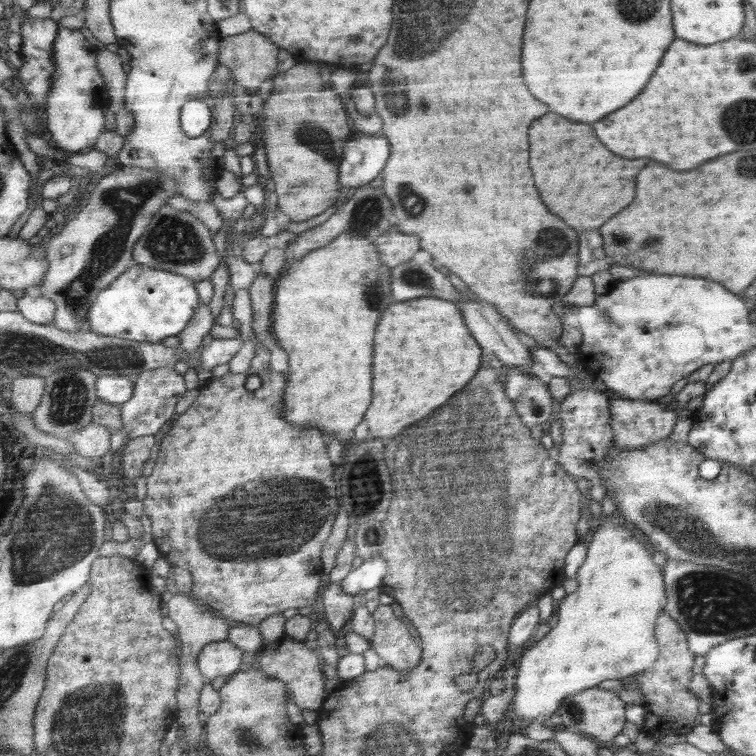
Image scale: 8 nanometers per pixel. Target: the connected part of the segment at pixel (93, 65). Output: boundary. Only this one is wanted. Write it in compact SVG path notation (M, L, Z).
M61 27L54 50L55 84L49 94L49 128L61 150L79 153L94 146L106 131L104 108L110 104L107 86L98 71L99 50L80 34L80 29Z

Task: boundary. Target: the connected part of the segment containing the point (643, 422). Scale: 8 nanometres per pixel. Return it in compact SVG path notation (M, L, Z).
M615 394L610 402L612 432L615 434L614 442L618 449L630 451L668 438L679 417L674 403L664 406L664 404L654 401L624 399Z

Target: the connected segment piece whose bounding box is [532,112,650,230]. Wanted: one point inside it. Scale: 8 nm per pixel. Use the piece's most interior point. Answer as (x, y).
(606, 183)

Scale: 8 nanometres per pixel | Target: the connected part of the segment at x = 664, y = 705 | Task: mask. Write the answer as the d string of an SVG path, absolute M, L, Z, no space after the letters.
M662 612L660 622L656 622L655 638L659 643L658 660L648 670L630 677L631 682L640 685L640 694L644 696L642 705L645 715L640 731L658 737L669 733L684 738L692 730L694 720L698 718L698 708L700 708L701 701L692 692L688 692L688 684L692 678L694 653L687 642L686 631L667 612Z

